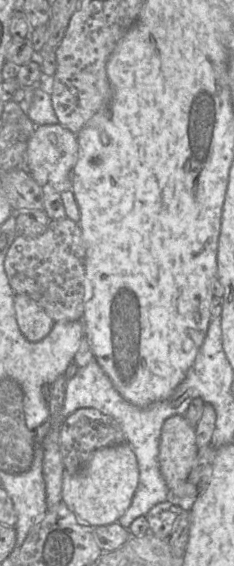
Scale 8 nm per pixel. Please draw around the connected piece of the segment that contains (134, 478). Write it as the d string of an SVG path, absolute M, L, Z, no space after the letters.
M126 442L96 450L80 471L70 474L65 471L62 480L62 503L77 517L92 527L105 526L118 522L129 508L139 481L136 456Z

